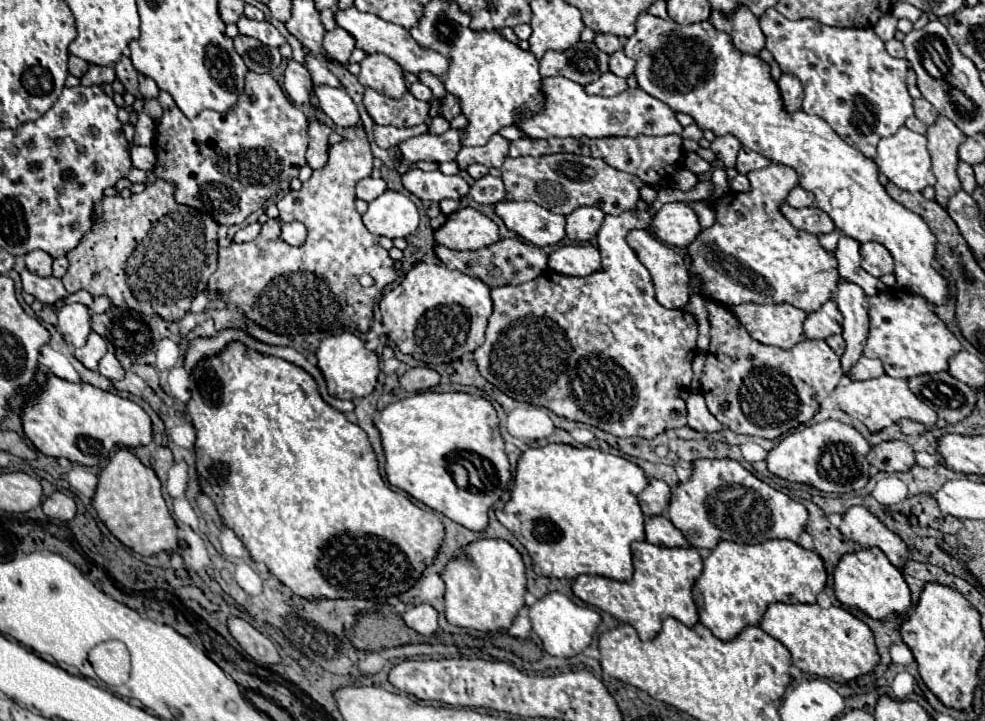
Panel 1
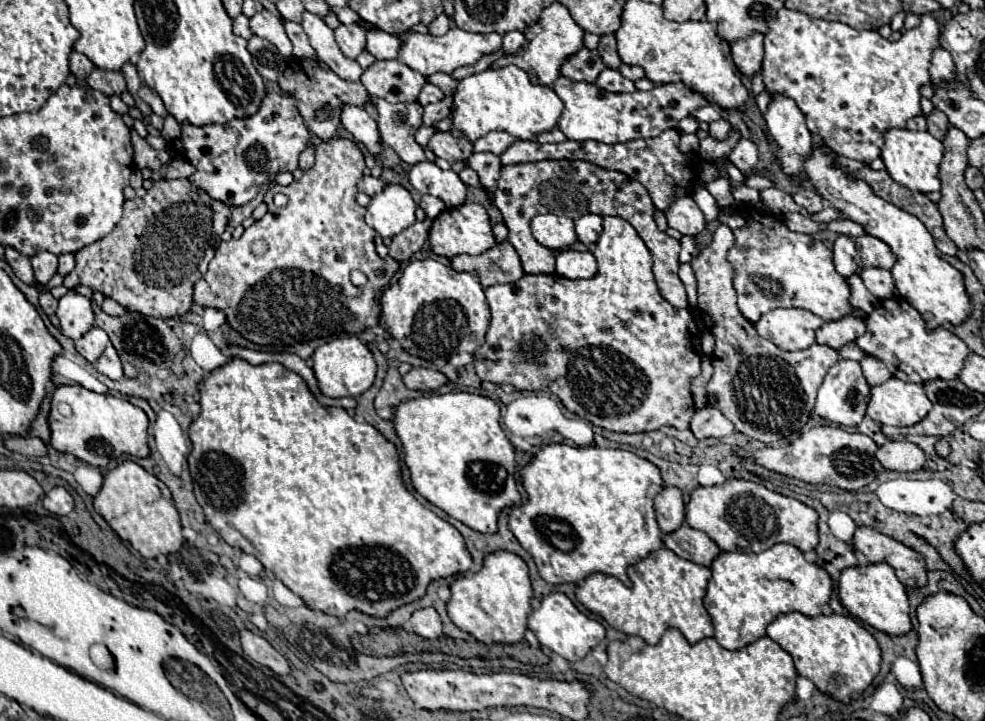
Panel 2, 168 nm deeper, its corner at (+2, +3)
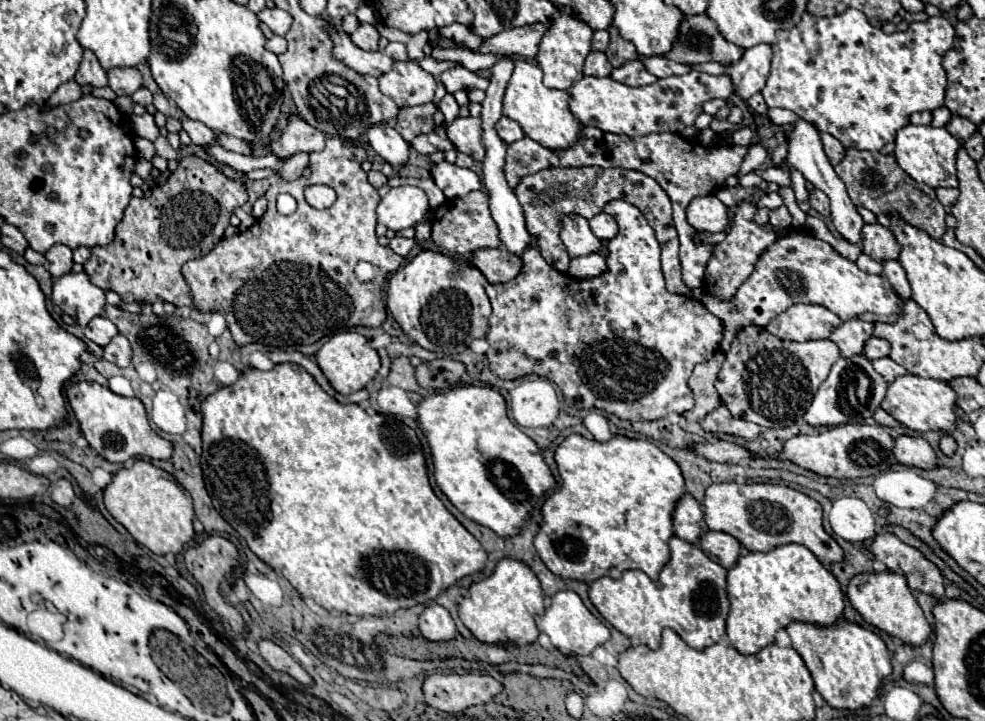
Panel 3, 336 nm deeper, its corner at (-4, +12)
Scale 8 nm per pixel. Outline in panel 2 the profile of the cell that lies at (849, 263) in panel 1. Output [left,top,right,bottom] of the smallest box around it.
[860,269,896,301]

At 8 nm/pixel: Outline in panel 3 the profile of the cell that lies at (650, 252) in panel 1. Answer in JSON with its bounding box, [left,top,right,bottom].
[514,166,690,296]

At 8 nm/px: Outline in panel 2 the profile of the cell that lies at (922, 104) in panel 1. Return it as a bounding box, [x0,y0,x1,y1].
[928,109,950,141]

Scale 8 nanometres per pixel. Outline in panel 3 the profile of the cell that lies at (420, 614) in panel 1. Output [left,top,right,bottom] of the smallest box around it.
[418,602,456,640]

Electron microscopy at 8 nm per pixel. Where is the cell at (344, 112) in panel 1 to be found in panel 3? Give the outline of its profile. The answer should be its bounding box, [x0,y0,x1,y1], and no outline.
[366,122,410,166]

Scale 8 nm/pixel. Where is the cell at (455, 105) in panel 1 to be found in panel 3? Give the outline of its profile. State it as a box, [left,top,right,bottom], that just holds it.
[396,102,436,140]

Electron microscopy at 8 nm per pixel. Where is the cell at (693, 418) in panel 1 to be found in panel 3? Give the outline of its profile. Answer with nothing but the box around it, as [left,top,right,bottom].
[700,404,764,440]

